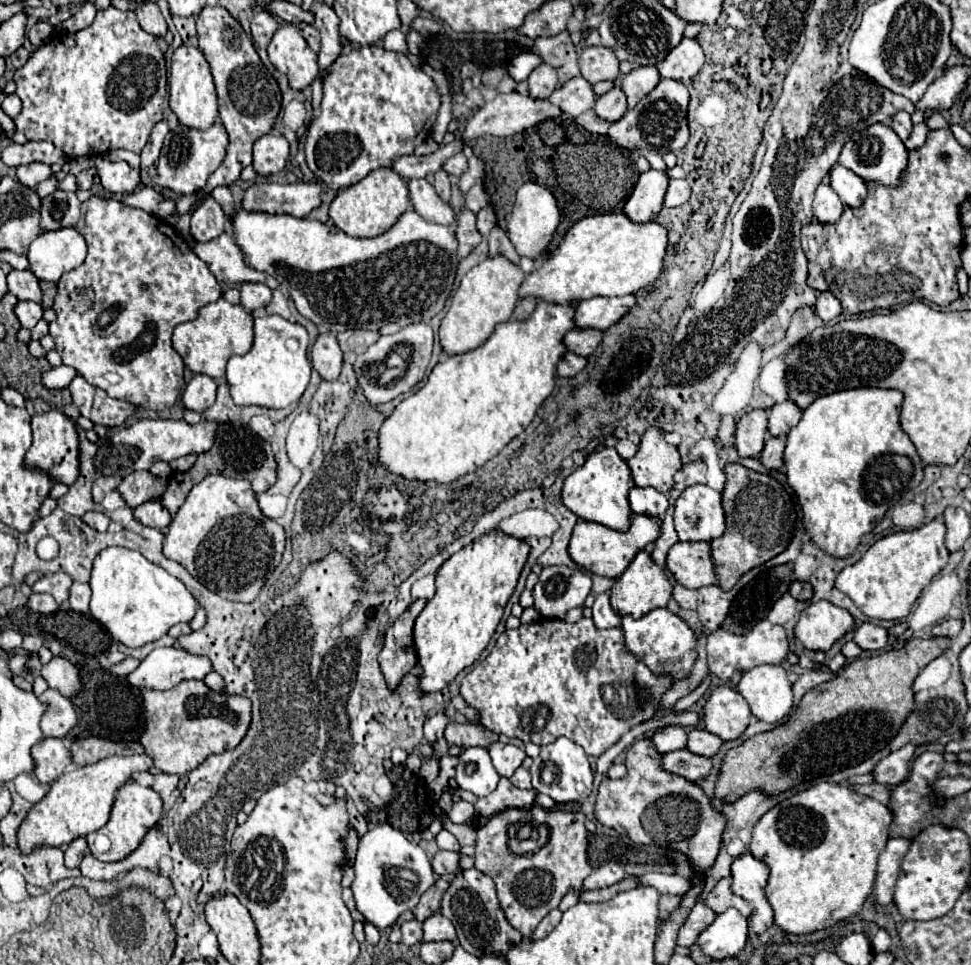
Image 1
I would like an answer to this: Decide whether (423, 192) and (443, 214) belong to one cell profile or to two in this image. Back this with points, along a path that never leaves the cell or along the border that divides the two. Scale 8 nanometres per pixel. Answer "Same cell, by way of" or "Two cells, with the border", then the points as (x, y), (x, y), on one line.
Same cell, by way of (431, 205)

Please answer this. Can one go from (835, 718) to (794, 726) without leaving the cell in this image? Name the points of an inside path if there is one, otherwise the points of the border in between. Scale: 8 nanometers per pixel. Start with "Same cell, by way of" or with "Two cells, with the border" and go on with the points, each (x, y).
Same cell, by way of (816, 727)

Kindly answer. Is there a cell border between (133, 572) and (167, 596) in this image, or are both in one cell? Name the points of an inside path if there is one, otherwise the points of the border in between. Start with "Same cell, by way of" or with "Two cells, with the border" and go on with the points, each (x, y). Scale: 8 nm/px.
Same cell, by way of (149, 585)

